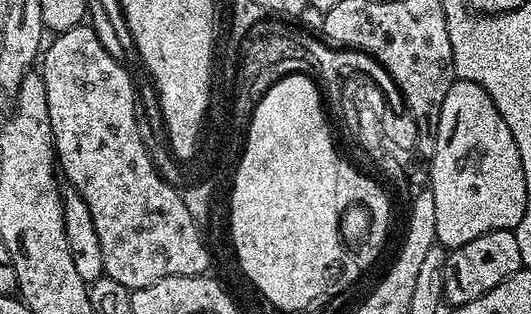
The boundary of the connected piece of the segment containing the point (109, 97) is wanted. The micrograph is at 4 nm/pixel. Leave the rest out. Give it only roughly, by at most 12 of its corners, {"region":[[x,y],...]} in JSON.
{"region":[[89,24],[40,58],[56,166],[92,212],[105,277],[205,275],[135,79]]}

